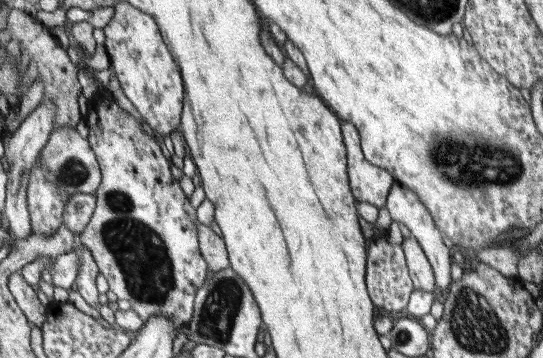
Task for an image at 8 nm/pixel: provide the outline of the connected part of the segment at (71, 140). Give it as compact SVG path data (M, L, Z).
M59 127L50 134L49 140L38 155L38 162L41 163L46 172L47 180L70 195L94 194L100 186L100 164L97 155L91 148L89 139L84 139L76 128Z

